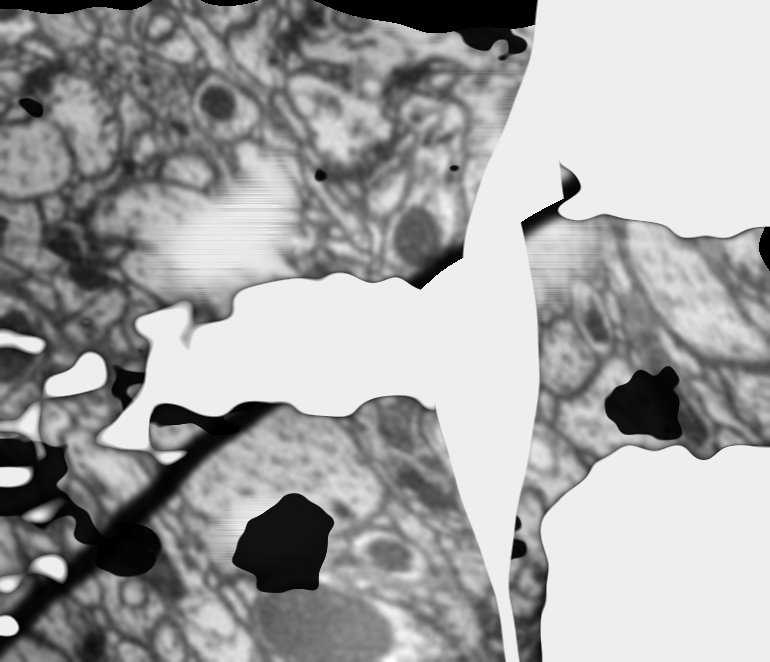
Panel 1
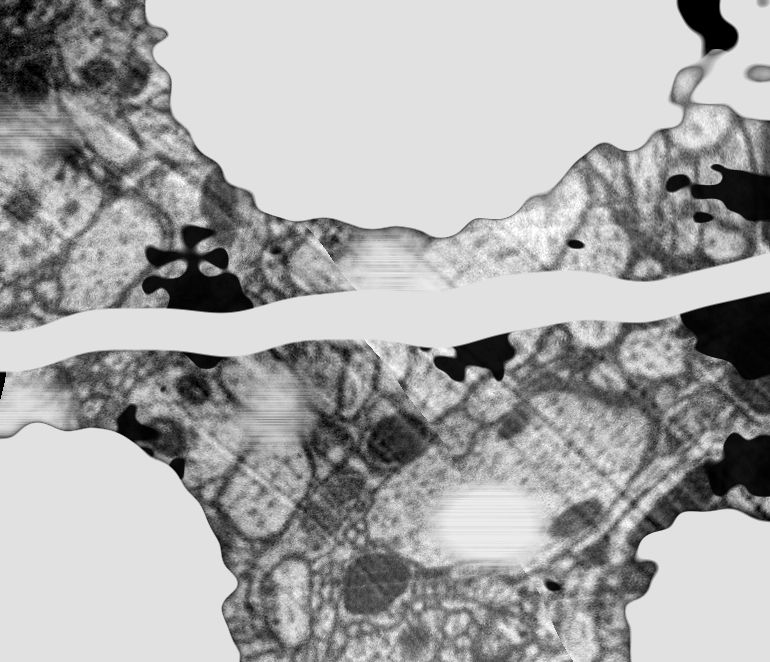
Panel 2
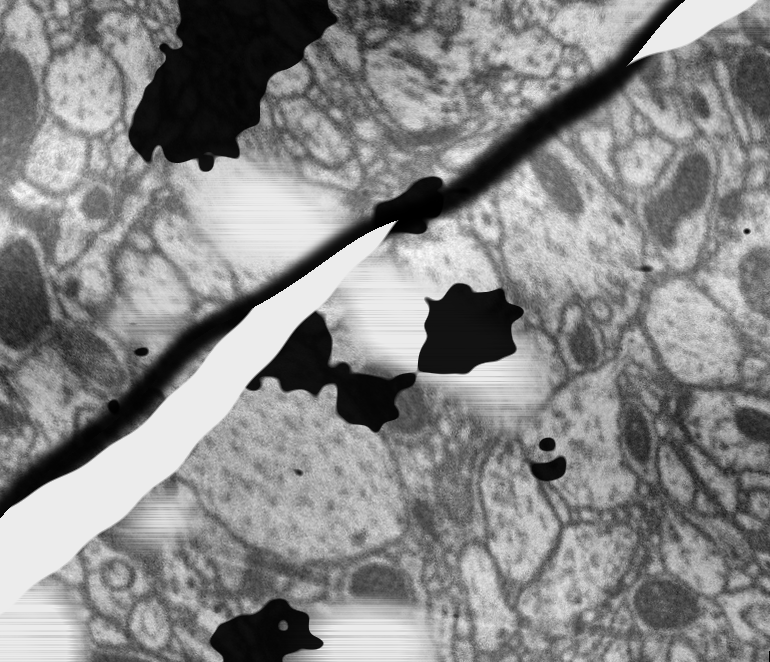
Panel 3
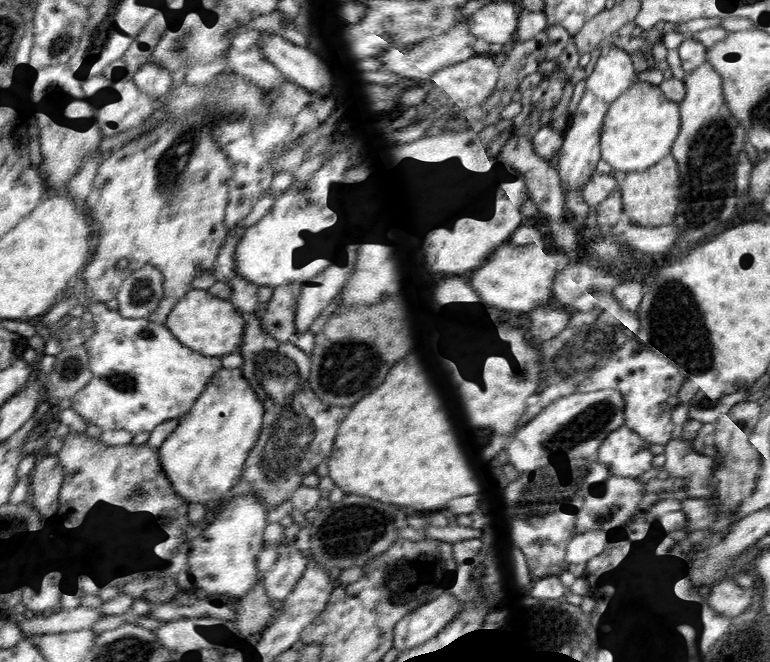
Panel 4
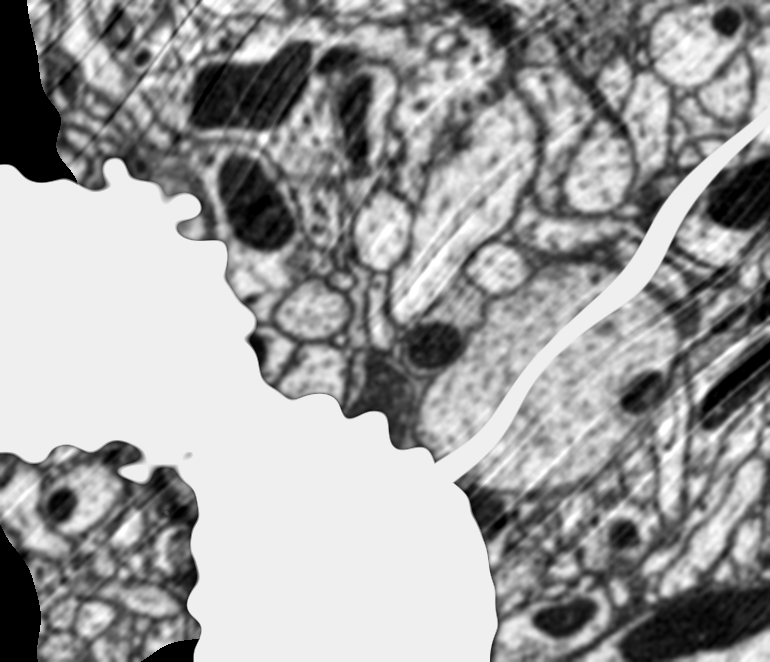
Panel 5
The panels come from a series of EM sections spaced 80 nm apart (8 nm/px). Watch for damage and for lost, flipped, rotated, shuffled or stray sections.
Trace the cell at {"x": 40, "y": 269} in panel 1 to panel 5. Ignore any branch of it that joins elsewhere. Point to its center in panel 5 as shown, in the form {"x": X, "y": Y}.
{"x": 725, "y": 100}

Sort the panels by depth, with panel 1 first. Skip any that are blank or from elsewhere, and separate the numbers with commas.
1, 3, 4, 2, 5

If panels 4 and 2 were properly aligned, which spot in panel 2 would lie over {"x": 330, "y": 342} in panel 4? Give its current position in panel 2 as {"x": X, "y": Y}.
{"x": 382, "y": 415}

